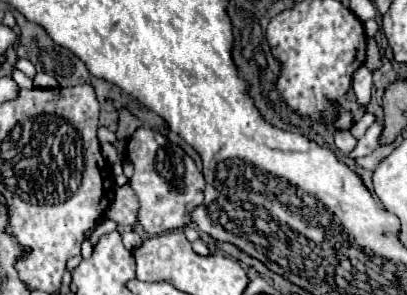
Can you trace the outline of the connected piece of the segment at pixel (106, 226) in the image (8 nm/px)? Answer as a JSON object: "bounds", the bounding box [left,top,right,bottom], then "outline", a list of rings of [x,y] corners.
{"bounds":[90,219,117,246],"outline":[[[104,219],[103,222],[99,223],[94,231],[91,232],[90,234],[90,240],[93,244],[93,246],[96,245],[99,237],[101,237],[102,235],[111,232],[113,230],[115,230],[117,228],[117,223],[113,222],[113,220],[109,220],[109,219]]]}

